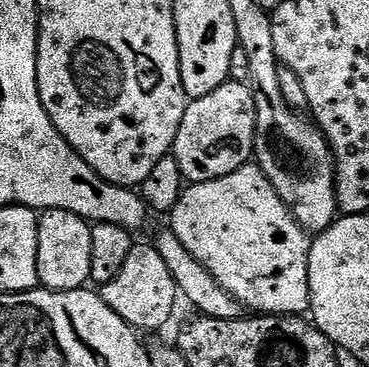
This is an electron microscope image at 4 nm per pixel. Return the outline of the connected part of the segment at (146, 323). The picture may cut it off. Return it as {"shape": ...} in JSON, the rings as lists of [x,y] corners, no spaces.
{"shape":[[[134,244],[131,255],[127,255],[127,263],[119,267],[119,275],[111,279],[103,287],[105,301],[134,330],[161,329],[169,321],[173,308],[179,302],[179,290],[175,279],[171,279],[171,271],[167,271],[167,263],[163,255],[152,244]]]}

